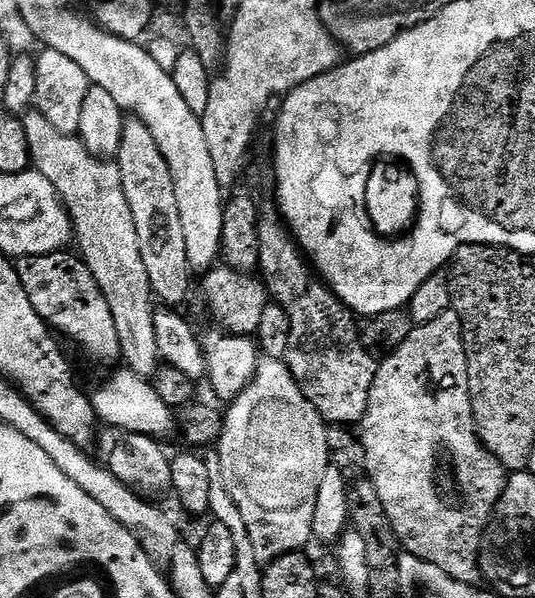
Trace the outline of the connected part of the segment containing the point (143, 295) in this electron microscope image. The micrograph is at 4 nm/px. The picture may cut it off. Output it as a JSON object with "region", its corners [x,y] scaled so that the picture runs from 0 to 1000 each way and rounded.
{"region":[[[50,186],[39,204],[52,231],[62,286],[82,291],[82,298],[97,304],[131,361],[142,408],[146,401],[144,426],[163,441],[200,498],[217,538],[226,607],[258,629],[286,630],[299,614],[288,537],[292,497],[264,431],[254,375],[232,328],[226,284],[211,266],[174,261],[144,226],[112,224],[112,217],[105,217],[105,211],[97,211],[75,186]]]}

